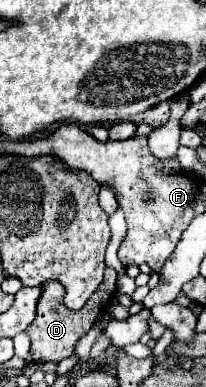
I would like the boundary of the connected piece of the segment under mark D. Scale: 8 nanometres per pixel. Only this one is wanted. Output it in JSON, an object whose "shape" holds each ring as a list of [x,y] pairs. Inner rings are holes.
{"shape":[[[107,267],[105,269],[105,281],[91,295],[91,299],[79,311],[71,311],[71,309],[63,307],[65,287],[59,281],[45,281],[41,299],[37,303],[37,317],[29,325],[33,357],[35,359],[45,359],[45,361],[61,361],[61,359],[73,355],[75,353],[75,343],[91,329],[91,325],[97,321],[97,317],[111,307],[115,293],[117,293],[117,273],[115,273],[115,269]]]}

